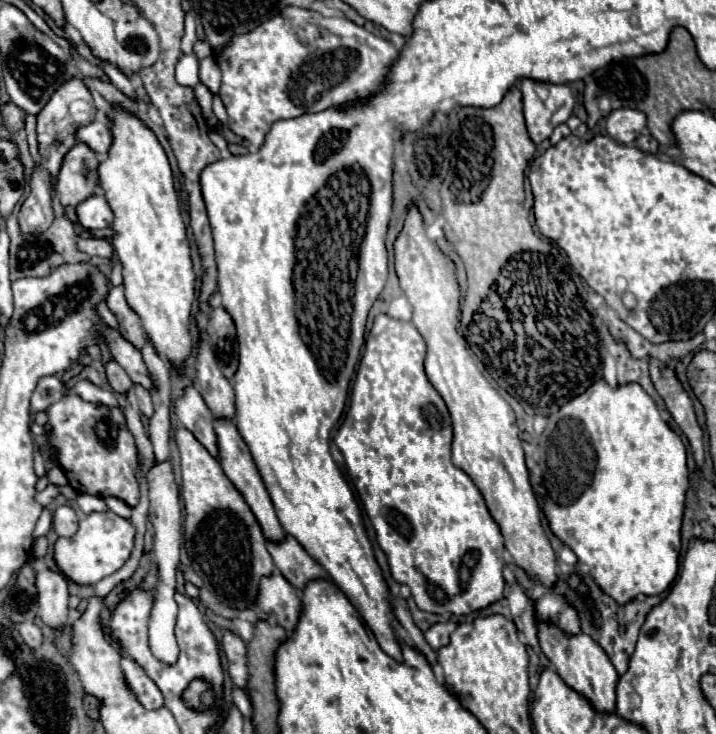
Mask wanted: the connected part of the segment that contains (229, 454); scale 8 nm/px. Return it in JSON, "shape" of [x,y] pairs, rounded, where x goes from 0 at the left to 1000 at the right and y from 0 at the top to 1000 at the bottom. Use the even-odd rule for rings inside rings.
{"shape":[[[299,572],[299,586],[304,591],[304,610],[307,610],[307,632],[313,638],[313,646],[318,649],[318,654],[330,662],[330,668],[338,673],[338,678],[344,681],[344,687],[349,689],[352,700],[358,703],[360,714],[366,717],[366,725],[372,730],[372,736],[377,738],[394,738],[399,733],[399,725],[394,722],[388,706],[385,706],[385,698],[383,698],[383,689],[380,689],[380,681],[372,670],[372,662],[360,646],[360,638],[349,621],[349,613],[344,608],[344,602],[338,599],[338,594],[332,591],[327,575],[321,572]]]}

